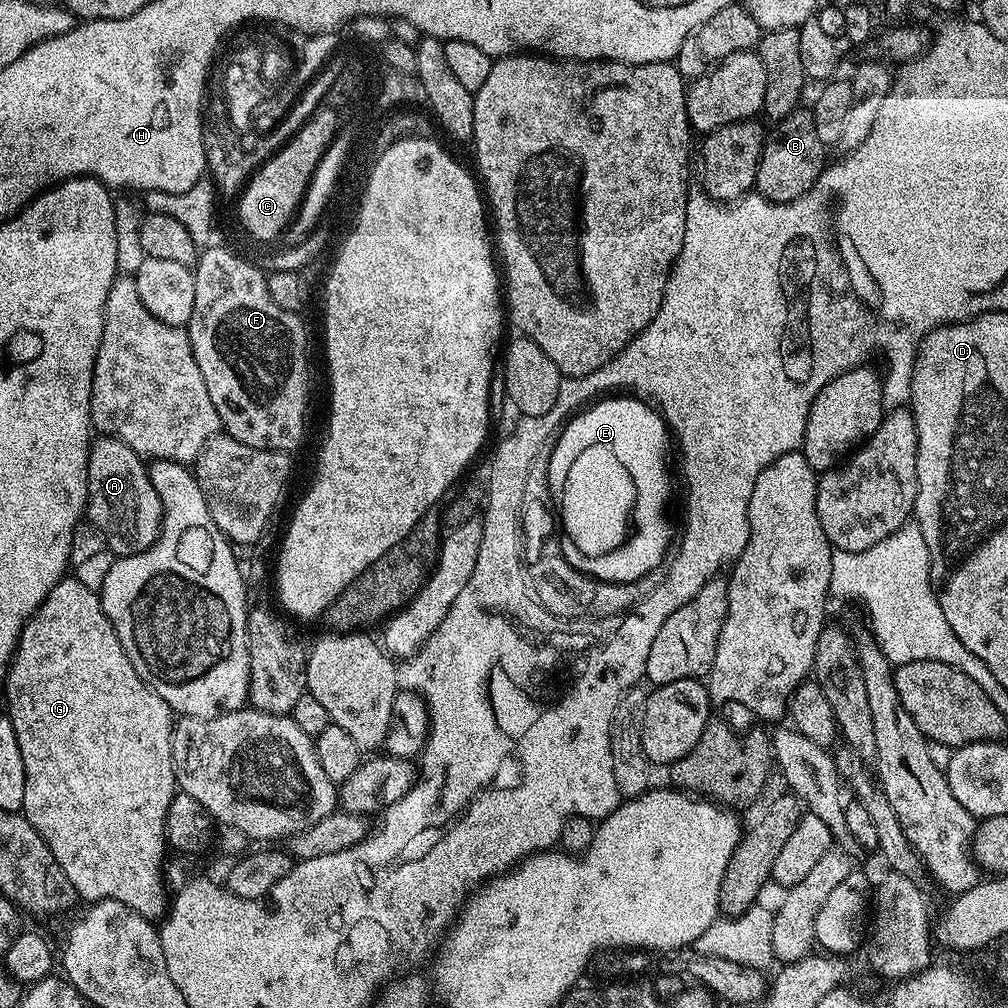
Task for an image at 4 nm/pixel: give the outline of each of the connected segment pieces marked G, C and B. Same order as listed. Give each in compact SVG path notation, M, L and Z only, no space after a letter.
M75 578L62 579L54 586L54 590L50 590L40 609L24 623L24 629L20 632L20 641L16 643L16 653L13 654L12 663L8 666L8 678L3 681L2 688L8 695L6 715L14 726L26 770L25 802L22 814L50 846L54 858L58 858L58 866L62 866L66 878L70 878L70 886L74 886L77 897L84 902L117 900L130 906L146 919L153 922L159 921L170 908L170 892L166 887L164 831L170 802L176 797L178 791L172 757L174 713L170 705L141 678L138 670L134 670L130 658L126 658L126 650L122 650L122 642L118 642L118 634L114 634L114 626L110 618L106 618L96 590L87 589Z
M310 116L288 140L279 145L263 161L256 173L243 185L239 193L240 224L256 240L272 240L292 218L304 200L308 183L315 172L314 157L320 156L320 148L328 145L328 124L332 116Z
M804 106L791 112L773 128L776 129L773 132L771 129L764 137L764 149L758 162L754 188L770 202L785 204L794 202L794 198L802 198L802 194L816 185L826 167L826 145L822 138L818 138L811 111Z

